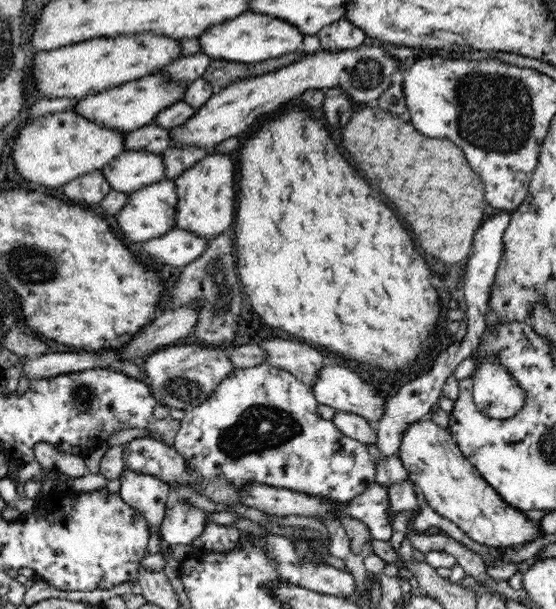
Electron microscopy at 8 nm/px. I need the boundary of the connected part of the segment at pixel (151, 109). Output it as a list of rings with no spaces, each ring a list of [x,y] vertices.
[[[157,71],[155,74],[80,99],[72,109],[106,129],[115,129],[127,134],[145,125],[153,124],[159,111],[183,99],[187,86],[187,82],[171,80],[171,76],[163,76],[161,71]]]

